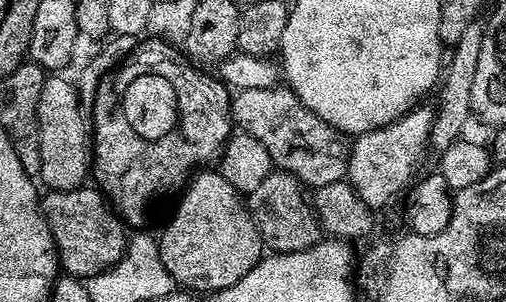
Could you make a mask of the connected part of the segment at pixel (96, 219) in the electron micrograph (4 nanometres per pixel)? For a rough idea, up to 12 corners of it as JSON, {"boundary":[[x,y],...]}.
{"boundary":[[98,188],[44,192],[59,264],[80,279],[111,269],[129,240]]}

